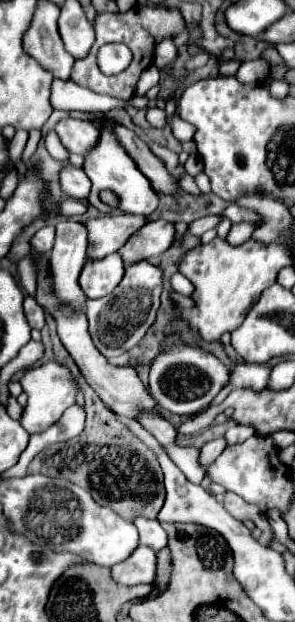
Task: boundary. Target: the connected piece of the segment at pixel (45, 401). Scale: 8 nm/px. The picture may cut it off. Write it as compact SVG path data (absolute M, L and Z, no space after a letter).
M48 361L40 367L26 371L26 375L20 379L20 383L22 383L24 391L28 393L28 405L22 415L22 425L28 433L40 433L40 431L48 429L50 425L54 425L58 421L58 417L62 417L62 413L70 405L76 403L76 395L80 391L70 369L58 361Z

